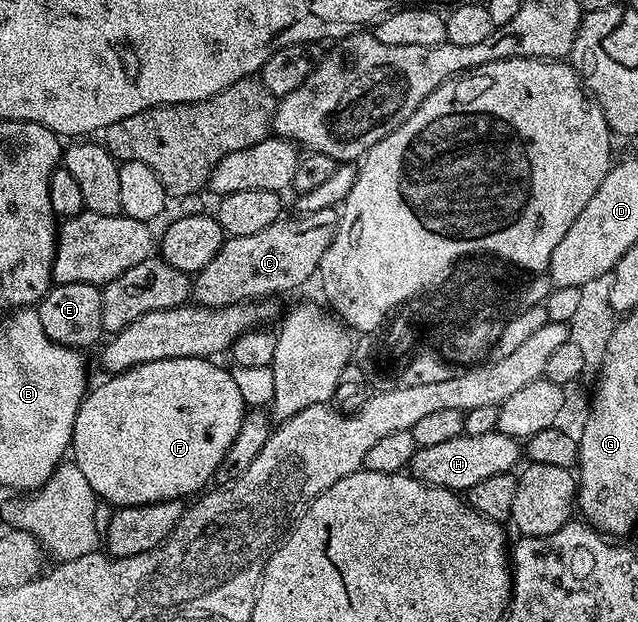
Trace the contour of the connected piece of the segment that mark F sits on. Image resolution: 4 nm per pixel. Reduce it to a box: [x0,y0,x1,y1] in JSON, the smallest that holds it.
[69,358,245,508]

